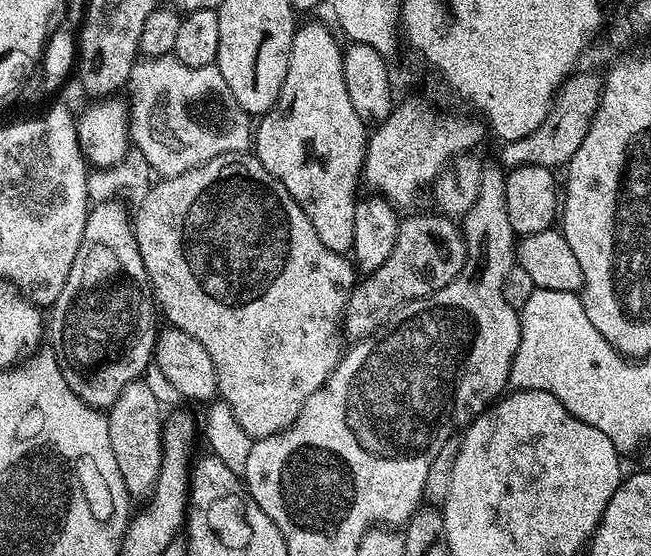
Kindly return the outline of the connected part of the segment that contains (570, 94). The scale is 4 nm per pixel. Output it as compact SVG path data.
M573 74L564 81L552 102L552 109L546 114L542 126L538 126L526 138L507 141L500 152L499 163L505 169L522 166L542 166L553 170L563 169L578 154L578 146L582 146L582 138L586 138L586 130L590 130L590 120L596 112L598 92L588 85L588 80L579 74Z

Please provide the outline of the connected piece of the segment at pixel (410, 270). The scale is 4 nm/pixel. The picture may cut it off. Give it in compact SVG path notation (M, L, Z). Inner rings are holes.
M424 212L421 216L405 215L400 221L398 238L394 238L394 250L390 250L390 258L386 258L386 262L382 262L378 270L367 273L353 287L342 321L343 331L349 337L356 340L366 339L377 332L403 304L408 304L411 300L421 300L442 290L442 286L446 286L462 270L468 257L468 243L464 240L461 225L455 219L429 212Z

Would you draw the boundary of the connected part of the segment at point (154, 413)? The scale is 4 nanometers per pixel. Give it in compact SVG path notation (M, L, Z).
M146 380L128 383L119 398L107 411L110 446L113 447L114 458L117 459L118 470L126 483L131 499L146 500L152 495L161 473L161 446L163 444L163 411L153 388Z

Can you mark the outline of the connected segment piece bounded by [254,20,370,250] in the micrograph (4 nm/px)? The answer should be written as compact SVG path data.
M316 20L310 21L309 24L301 23L297 27L292 39L292 45L290 46L290 62L286 70L286 82L282 82L282 90L278 94L274 106L269 112L259 117L258 123L255 125L254 154L262 162L262 166L266 166L266 170L270 170L270 174L274 174L278 178L278 182L282 182L282 186L286 186L286 190L290 190L294 202L298 202L298 206L302 206L302 210L306 214L306 218L310 218L314 230L318 230L318 238L322 238L322 246L337 250L348 250L351 249L354 242L354 210L356 209L358 199L356 187L361 187L362 184L364 159L366 158L370 132L366 127L364 117L358 114L358 110L354 110L354 102L350 102L350 93L346 90L346 78L344 77L344 52L342 51L342 44L340 48L339 42L336 41L337 33L331 27L329 28L324 24L319 24Z

